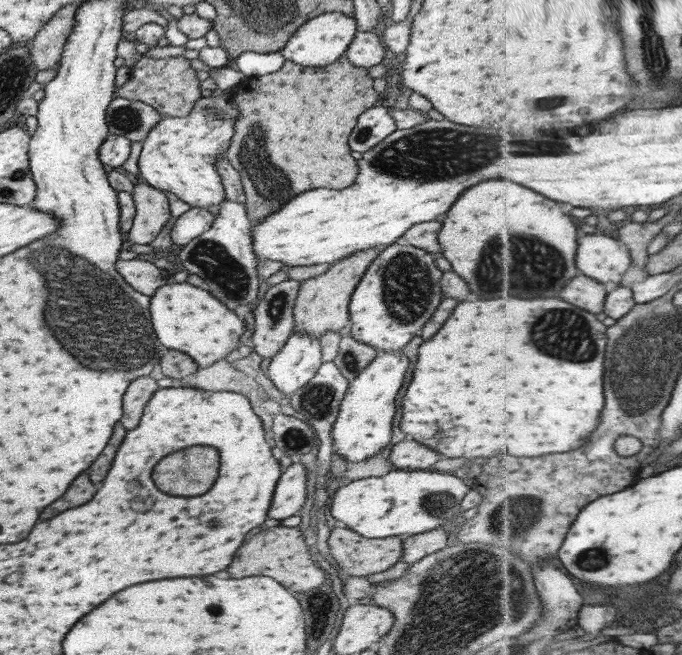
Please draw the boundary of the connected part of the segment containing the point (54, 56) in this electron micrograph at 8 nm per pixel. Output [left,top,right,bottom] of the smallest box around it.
[28,4,77,70]

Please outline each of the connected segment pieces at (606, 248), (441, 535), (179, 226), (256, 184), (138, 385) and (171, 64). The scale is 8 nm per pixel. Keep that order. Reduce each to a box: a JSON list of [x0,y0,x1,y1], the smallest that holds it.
[[577,234,631,282],[400,527,447,566],[170,207,214,247],[225,54,379,228],[120,375,159,431],[115,55,204,118]]

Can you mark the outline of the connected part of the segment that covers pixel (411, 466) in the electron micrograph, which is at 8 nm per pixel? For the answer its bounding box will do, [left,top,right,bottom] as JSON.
[388,440,439,471]

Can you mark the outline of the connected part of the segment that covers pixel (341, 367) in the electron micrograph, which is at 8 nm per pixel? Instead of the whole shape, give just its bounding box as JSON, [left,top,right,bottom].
[331,325,376,383]

